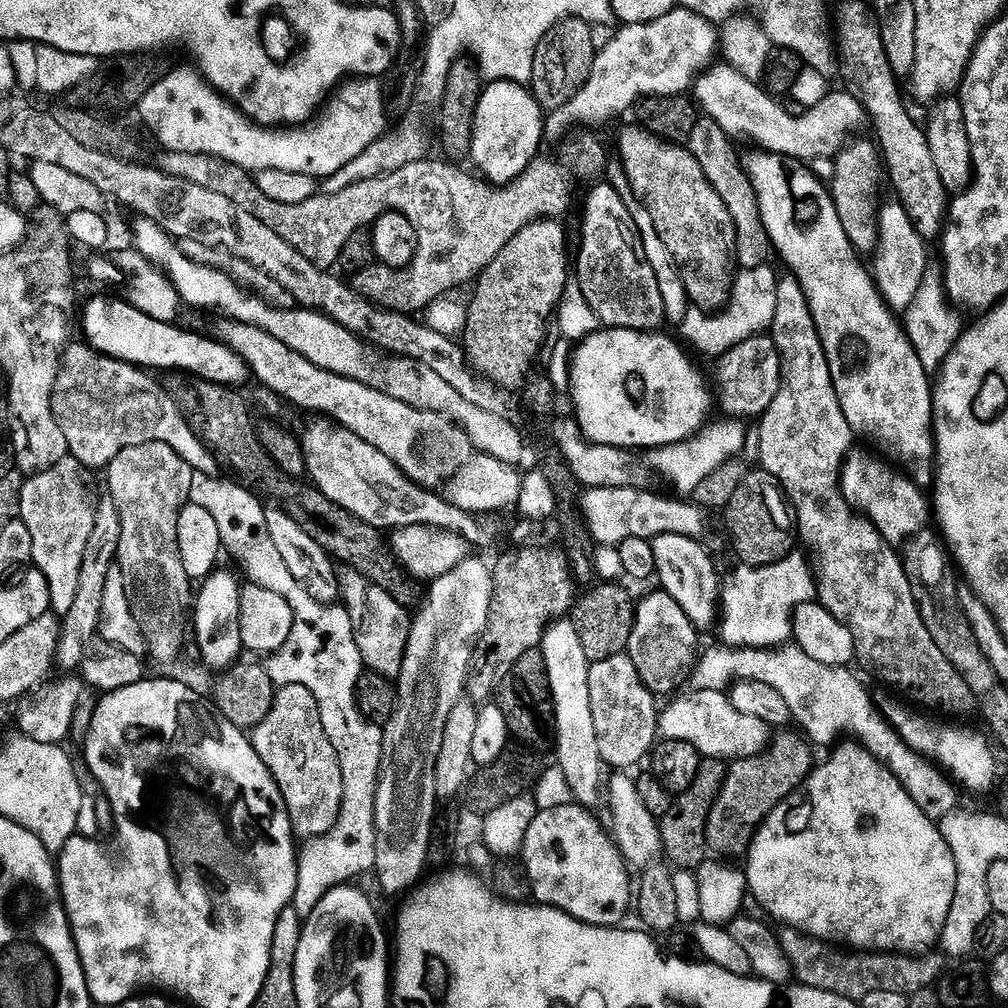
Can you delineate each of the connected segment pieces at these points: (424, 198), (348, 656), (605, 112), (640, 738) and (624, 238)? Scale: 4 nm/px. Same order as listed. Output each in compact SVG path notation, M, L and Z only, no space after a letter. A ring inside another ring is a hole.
M537 156L518 179L503 186L491 185L475 173L468 173L454 165L457 163L445 161L418 158L404 168L385 175L388 179L388 212L406 217L418 234L419 248L412 259L416 264L416 292L404 292L404 296L408 296L408 300L416 300L424 311L433 301L459 289L461 283L475 281L519 230L535 220L564 217L574 198L574 174L557 159Z
M195 473L191 503L202 506L202 510L214 518L221 545L236 556L244 556L244 564L248 567L247 579L258 587L282 595L293 608L294 628L286 647L273 653L266 662L270 678L278 688L286 685L306 686L314 694L325 720L336 717L337 713L360 714L356 688L365 666L361 650L358 649L351 611L343 605L340 607L339 604L324 605L318 602L300 582L295 581L282 554L270 538L265 505L242 485L220 479L219 475Z
M679 6L673 8L670 14L655 19L654 22L627 24L617 30L620 31L614 38L597 51L589 78L580 92L568 104L547 115L546 122L551 129L554 127L566 132L571 128L579 127L581 121L585 122L583 124L585 127L596 128L596 125L614 114L628 110L630 112L644 99L679 97L693 87L694 79L699 71L705 69L713 61L711 58L718 50L718 32L715 25Z
M627 654L614 658L591 661L589 670L590 707L594 716L595 733L598 738L598 750L601 751L603 763L612 770L632 770L635 764L645 763L646 757L658 743L658 709L657 697L643 684L635 669L634 662Z
M607 182L588 196L584 204L584 241L580 244L580 257L574 260L574 276L582 286L590 306L595 310L601 325L609 328L628 328L631 332L654 332L665 323L662 293L654 270L647 261L639 231L635 228L630 210L619 194Z

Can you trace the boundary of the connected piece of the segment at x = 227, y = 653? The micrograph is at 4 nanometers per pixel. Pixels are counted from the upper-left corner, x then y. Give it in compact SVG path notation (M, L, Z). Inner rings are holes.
M213 571L199 585L194 596L194 613L196 612L196 640L200 646L201 658L210 667L225 670L239 661L245 651L240 629L242 581L232 572L220 571Z

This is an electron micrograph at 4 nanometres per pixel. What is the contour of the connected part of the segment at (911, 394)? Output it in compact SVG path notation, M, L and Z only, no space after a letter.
M757 155L749 160L747 157L746 167L756 191L760 213L768 236L772 239L773 249L792 267L789 268L791 273L804 287L828 359L834 390L838 394L842 414L846 414L846 422L850 422L857 437L869 436L872 440L880 440L881 446L889 452L887 455L901 469L910 473L917 488L931 489L937 467L934 384L930 373L924 369L922 362L918 362L918 354L908 341L907 331L902 327L901 321L899 324L895 320L897 317L881 296L873 273L867 267L864 269L864 264L860 261L863 259L850 242L846 230L842 230L842 218L838 218L838 210L829 198L830 192L825 181L802 166L799 160L785 159L778 155Z

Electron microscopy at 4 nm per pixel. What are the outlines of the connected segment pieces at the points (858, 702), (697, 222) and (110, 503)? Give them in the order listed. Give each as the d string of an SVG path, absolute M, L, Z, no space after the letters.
M724 646L712 648L699 657L692 676L688 681L691 691L725 691L735 680L752 680L761 684L761 687L772 688L781 694L792 712L792 720L801 728L805 737L815 746L826 746L832 743L844 730L854 732L860 739L861 745L869 751L878 752L877 756L889 768L892 762L906 762L894 760L904 758L900 754L913 754L913 749L899 735L895 729L877 714L875 701L871 691L868 692L861 680L850 668L830 668L822 662L817 662L806 655L798 646L790 646L781 650L756 650L756 649L729 649Z
M634 126L625 134L618 156L623 161L633 183L633 190L654 218L659 237L666 242L667 249L676 259L689 301L695 307L705 310L723 309L732 298L732 287L736 285L738 275L736 247L732 245L732 234L735 232L734 218L730 218L730 210L726 210L726 202L718 198L718 190L710 186L702 166L698 166L698 158L694 158L694 154L689 152L687 147L671 143L658 135L652 135L640 126Z
M105 495L97 501L94 533L86 544L85 557L82 558L81 577L73 609L62 618L59 648L56 651L57 667L76 671L83 665L89 645L97 637L102 612L103 595L110 570L117 561L118 544L121 541L121 519L112 496Z

